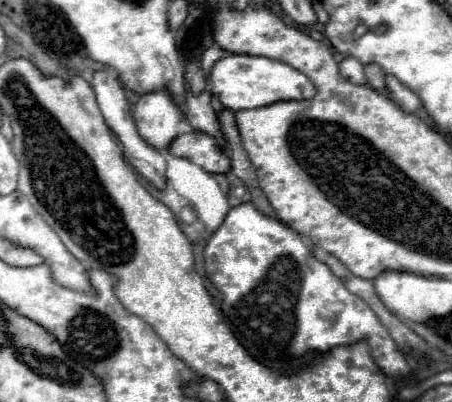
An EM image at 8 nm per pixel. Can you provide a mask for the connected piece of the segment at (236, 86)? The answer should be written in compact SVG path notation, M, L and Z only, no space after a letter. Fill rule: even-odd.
M227 54L225 58L221 58L211 70L209 86L211 92L221 100L221 104L235 112L269 106L281 100L311 100L317 92L313 82L293 66L265 56L249 54Z

